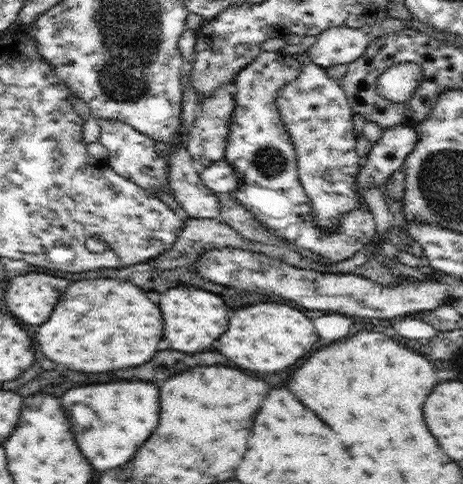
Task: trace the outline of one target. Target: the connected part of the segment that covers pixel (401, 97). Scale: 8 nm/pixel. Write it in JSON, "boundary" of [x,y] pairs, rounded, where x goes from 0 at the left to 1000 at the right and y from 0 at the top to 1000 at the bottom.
{"boundary":[[[866,128],[836,140],[819,157],[812,178],[842,211],[870,213],[890,207],[911,159],[914,147],[896,128]]]}

